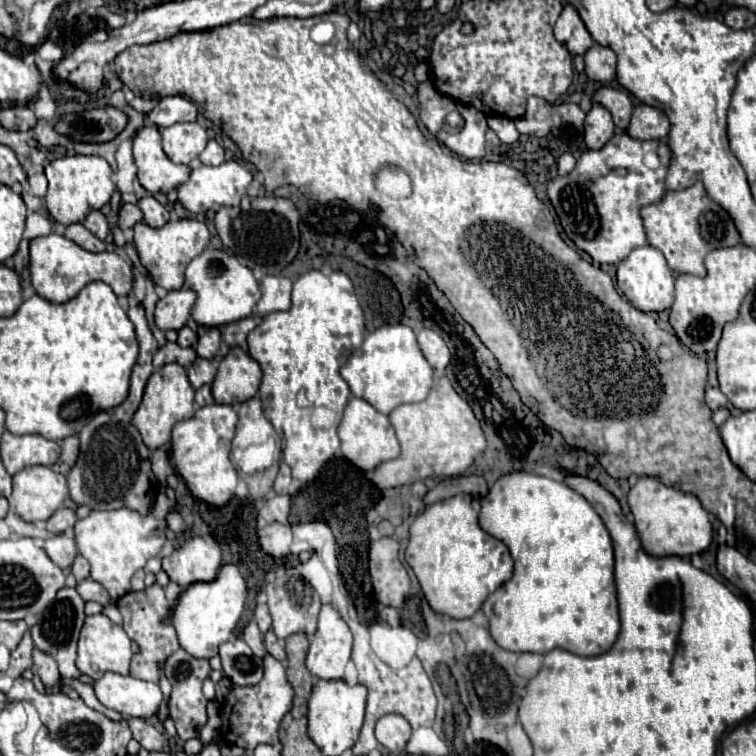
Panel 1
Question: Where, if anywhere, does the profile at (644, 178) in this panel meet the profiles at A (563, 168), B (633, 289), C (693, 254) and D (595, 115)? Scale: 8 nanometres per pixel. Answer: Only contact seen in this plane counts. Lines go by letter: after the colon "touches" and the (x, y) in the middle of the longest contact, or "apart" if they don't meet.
A: touches (569, 172)
B: touches (631, 251)
C: touches (642, 219)
D: touches (604, 145)

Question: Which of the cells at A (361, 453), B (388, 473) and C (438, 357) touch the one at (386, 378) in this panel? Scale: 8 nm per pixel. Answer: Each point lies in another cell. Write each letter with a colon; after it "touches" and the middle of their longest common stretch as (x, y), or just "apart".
A: touches (372, 405)
B: touches (407, 403)
C: touches (420, 349)

